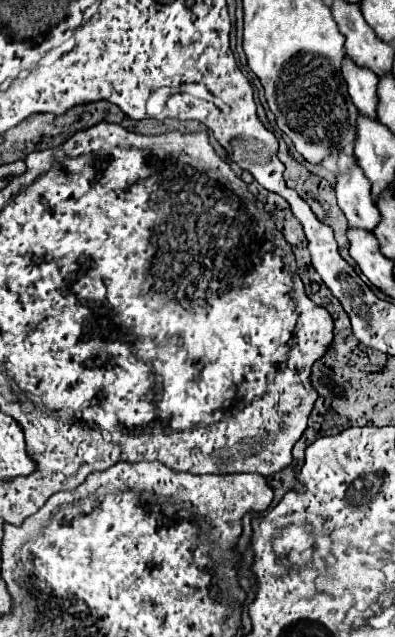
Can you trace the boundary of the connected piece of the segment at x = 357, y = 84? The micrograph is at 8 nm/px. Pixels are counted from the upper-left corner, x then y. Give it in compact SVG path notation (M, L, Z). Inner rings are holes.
M345 58L345 62L343 62L343 78L349 86L349 96L351 96L353 104L357 106L359 114L363 114L365 118L377 120L379 78L375 74L371 74L371 70L363 70L361 66L355 66L355 62L351 62L349 58Z

